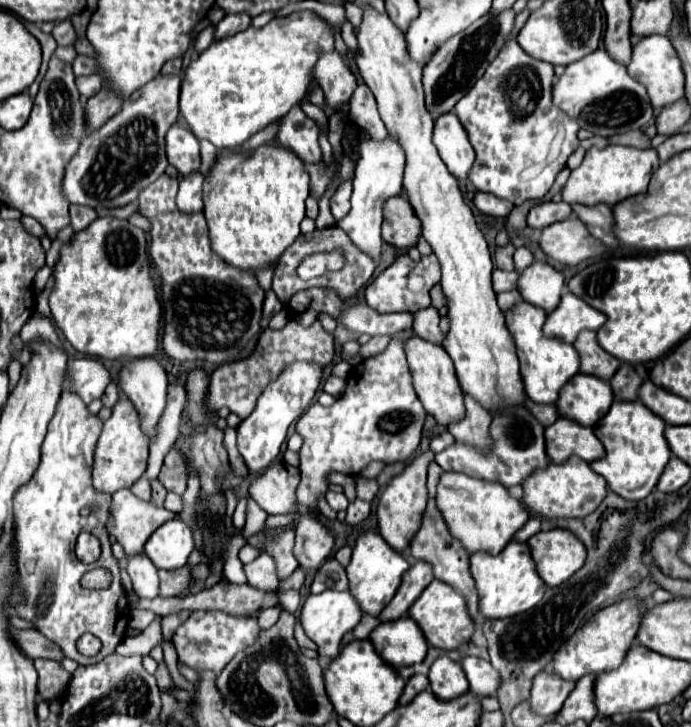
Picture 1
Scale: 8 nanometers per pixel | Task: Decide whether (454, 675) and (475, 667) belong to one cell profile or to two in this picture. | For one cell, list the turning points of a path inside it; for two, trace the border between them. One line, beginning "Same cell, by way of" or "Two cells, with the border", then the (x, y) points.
Two cells, with the border (461, 662), (462, 668), (464, 669), (466, 678), (469, 682), (470, 690)

